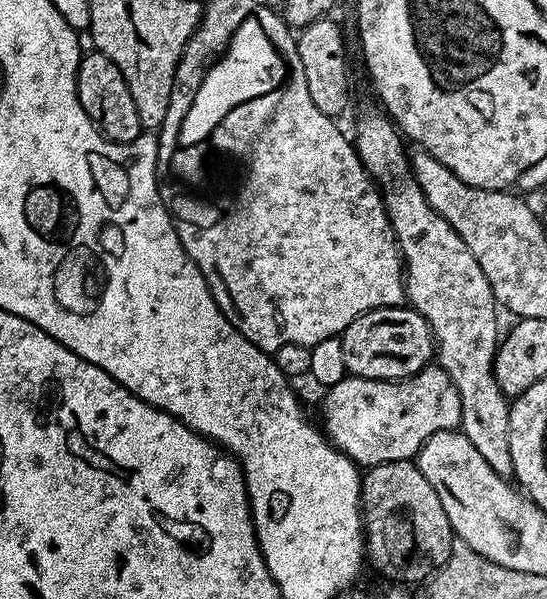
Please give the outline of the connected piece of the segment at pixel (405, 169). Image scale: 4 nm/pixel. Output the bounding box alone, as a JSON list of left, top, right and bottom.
[354,110,515,479]

